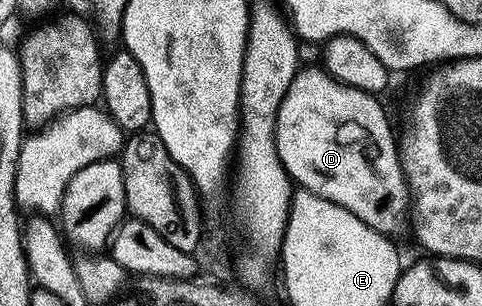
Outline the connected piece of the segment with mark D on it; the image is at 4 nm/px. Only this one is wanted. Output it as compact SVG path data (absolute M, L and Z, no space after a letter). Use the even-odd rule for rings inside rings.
M326 69L295 73L295 80L289 85L287 95L281 101L275 114L275 148L287 174L302 190L312 195L333 201L349 213L361 217L365 225L388 237L396 237L408 230L409 216L413 211L411 189L403 176L403 163L399 159L397 135L391 132L387 111L378 103L370 91L345 85L335 79Z

